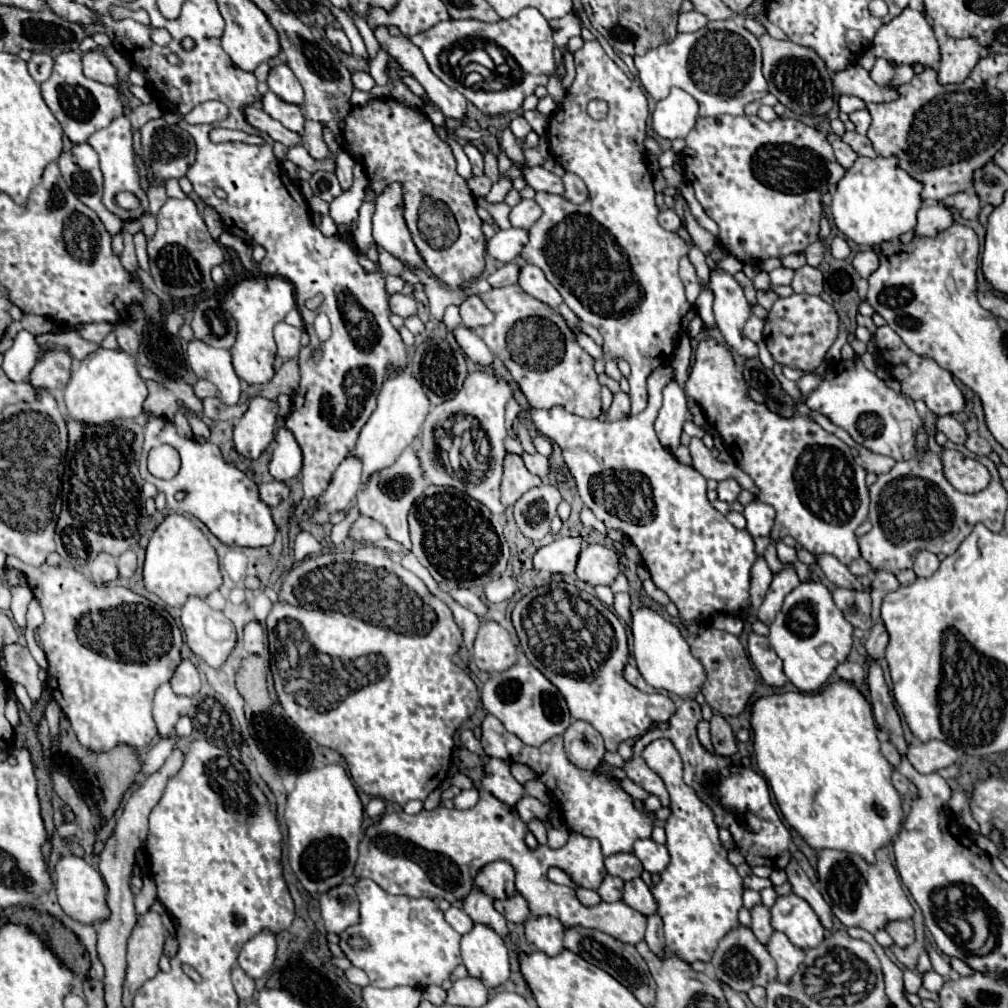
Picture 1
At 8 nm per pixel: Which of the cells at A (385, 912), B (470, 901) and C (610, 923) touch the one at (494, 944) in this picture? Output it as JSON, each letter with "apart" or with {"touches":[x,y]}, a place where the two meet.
{"A":{"touches":[460,949]},"B":{"touches":[491,927]},"C":"apart"}

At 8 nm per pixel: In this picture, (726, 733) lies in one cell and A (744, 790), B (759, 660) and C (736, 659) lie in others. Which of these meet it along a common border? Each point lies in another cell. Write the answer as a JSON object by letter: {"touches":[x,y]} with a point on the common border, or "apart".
{"A":{"touches":[722,755]},"B":"apart","C":{"touches":[720,714]}}

